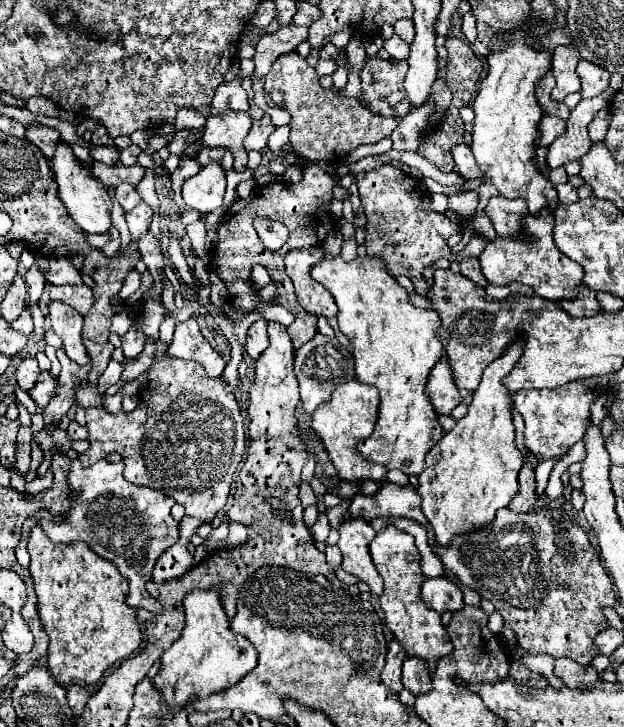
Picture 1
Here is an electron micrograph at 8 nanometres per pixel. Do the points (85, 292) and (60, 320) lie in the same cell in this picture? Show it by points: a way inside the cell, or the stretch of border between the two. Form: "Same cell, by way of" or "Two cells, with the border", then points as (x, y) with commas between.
Two cells, with the border (51, 300), (62, 301), (62, 303), (70, 305), (70, 307), (76, 309), (76, 311), (79, 314), (82, 314), (83, 316)

